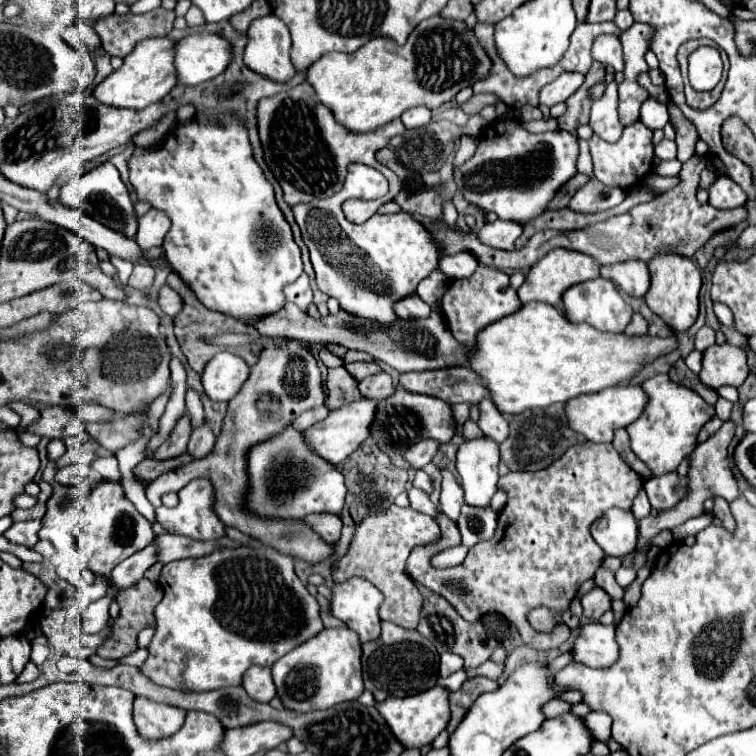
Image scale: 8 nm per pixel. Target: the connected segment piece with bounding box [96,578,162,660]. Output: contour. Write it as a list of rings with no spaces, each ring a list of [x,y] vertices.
[[[142,578],[140,582],[136,582],[130,590],[124,590],[118,594],[118,604],[120,604],[120,616],[114,620],[112,624],[112,634],[108,636],[108,640],[104,642],[104,646],[98,648],[98,656],[108,658],[108,660],[116,660],[120,656],[130,654],[132,650],[136,650],[136,636],[142,628],[146,626],[154,626],[156,618],[154,618],[154,608],[156,604],[162,600],[162,588],[156,582],[150,582],[146,578]]]

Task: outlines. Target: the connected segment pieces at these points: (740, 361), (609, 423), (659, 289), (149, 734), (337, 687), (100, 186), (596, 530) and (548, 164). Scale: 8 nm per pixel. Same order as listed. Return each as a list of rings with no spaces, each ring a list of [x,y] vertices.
[[[714,344],[704,350],[700,380],[712,388],[720,388],[724,384],[740,386],[748,376],[746,352],[732,344]]]
[[[616,386],[616,388],[606,388],[596,394],[586,394],[578,396],[566,402],[566,420],[570,422],[570,428],[582,436],[586,436],[592,442],[610,442],[613,440],[614,430],[624,428],[630,422],[634,422],[646,404],[646,394],[642,392],[640,386]]]
[[[660,254],[648,262],[648,268],[652,278],[652,286],[646,292],[648,308],[658,314],[672,332],[688,330],[698,316],[698,292],[702,286],[702,274],[694,260],[682,258],[678,254]]]
[[[148,698],[134,700],[134,724],[142,738],[160,740],[180,730],[186,712],[174,706],[162,706]]]
[[[324,628],[308,642],[296,646],[274,662],[272,676],[282,704],[296,712],[326,710],[330,706],[356,700],[364,692],[360,640],[350,628]]]
[[[104,162],[72,180],[68,180],[62,188],[60,188],[60,194],[56,198],[56,202],[64,204],[64,206],[72,206],[72,208],[80,208],[84,210],[90,218],[98,220],[100,224],[116,230],[116,232],[122,232],[126,234],[128,238],[134,238],[136,234],[136,228],[138,228],[138,222],[134,218],[134,204],[130,200],[130,194],[124,186],[124,182],[120,180],[120,174],[118,170],[110,164],[110,162]]]
[[[612,508],[592,524],[590,532],[606,556],[626,556],[636,548],[638,522],[632,512]]]
[[[496,120],[484,128],[476,154],[460,170],[454,170],[454,182],[470,204],[482,208],[484,212],[498,214],[500,220],[512,220],[524,226],[548,210],[554,194],[576,174],[576,160],[578,136],[564,130],[532,134],[520,120]]]

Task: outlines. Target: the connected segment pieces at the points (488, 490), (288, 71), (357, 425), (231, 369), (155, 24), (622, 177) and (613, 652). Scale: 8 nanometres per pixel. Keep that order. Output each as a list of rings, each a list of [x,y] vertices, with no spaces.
[[[478,436],[466,440],[458,448],[456,468],[462,478],[462,488],[466,492],[464,500],[472,506],[488,506],[496,492],[498,482],[498,462],[500,444],[492,438]]]
[[[270,12],[252,20],[244,64],[260,76],[276,82],[288,82],[296,76],[296,68],[290,62],[290,48],[292,38],[288,26]]]
[[[364,398],[358,402],[352,402],[348,406],[342,406],[338,410],[330,410],[328,418],[324,418],[322,422],[310,426],[308,430],[304,430],[304,438],[306,444],[326,462],[330,464],[338,464],[344,458],[348,458],[360,444],[364,438],[368,438],[368,428],[370,422],[374,420],[374,412],[376,412],[376,402]]]
[[[220,352],[206,364],[202,372],[202,386],[208,398],[218,402],[228,402],[238,394],[248,374],[250,368],[240,356],[232,352]]]
[[[154,8],[146,14],[110,14],[106,18],[102,18],[94,30],[102,40],[102,48],[110,54],[110,56],[128,56],[134,46],[140,40],[146,38],[158,38],[158,36],[168,36],[174,24],[174,10],[166,10],[166,8]]]
[[[642,122],[626,126],[622,138],[614,144],[598,138],[596,134],[588,140],[588,144],[590,144],[592,162],[594,162],[594,176],[606,186],[618,186],[622,190],[628,190],[630,186],[636,186],[638,182],[642,182],[642,178],[652,170],[652,158],[654,158],[652,130],[642,126]]]
[[[612,600],[617,611],[614,624],[604,626],[600,622],[588,622],[582,626],[580,636],[574,642],[574,660],[592,668],[608,668],[618,660],[618,642],[615,632],[628,607],[623,600]]]

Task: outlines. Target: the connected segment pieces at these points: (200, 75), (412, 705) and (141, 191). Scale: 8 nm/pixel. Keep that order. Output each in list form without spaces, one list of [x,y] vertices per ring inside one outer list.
[[[190,34],[174,44],[178,84],[196,86],[216,78],[230,62],[230,42],[218,34]]]
[[[434,686],[422,694],[406,696],[406,698],[386,698],[384,702],[376,704],[376,710],[382,714],[386,724],[390,726],[392,734],[402,742],[406,750],[410,748],[422,748],[430,744],[448,724],[450,720],[450,708],[448,708],[448,690]]]
[[[206,108],[206,110],[196,112],[194,118],[178,124],[164,138],[164,142],[158,148],[140,148],[140,146],[136,146],[132,158],[128,160],[128,172],[130,172],[130,184],[134,186],[134,192],[136,192],[138,200],[144,200],[152,208],[158,208],[158,210],[168,214],[168,218],[172,222],[172,228],[168,230],[168,236],[164,238],[164,244],[162,244],[164,256],[170,262],[170,266],[174,266],[174,272],[178,272],[178,276],[184,278],[190,284],[192,292],[198,296],[198,300],[206,308],[222,312],[222,314],[232,316],[232,318],[242,320],[242,322],[250,322],[252,318],[262,318],[262,316],[272,314],[272,312],[282,308],[282,304],[286,300],[284,294],[282,294],[282,288],[286,284],[294,282],[302,274],[302,256],[300,256],[298,244],[294,242],[292,228],[286,222],[286,218],[284,218],[284,214],[282,214],[282,210],[280,210],[280,206],[278,206],[278,202],[274,198],[274,188],[266,180],[262,168],[258,166],[258,162],[256,162],[256,158],[252,154],[252,146],[250,146],[250,140],[248,140],[248,128],[246,128],[244,120],[236,112],[220,112],[216,108]]]

